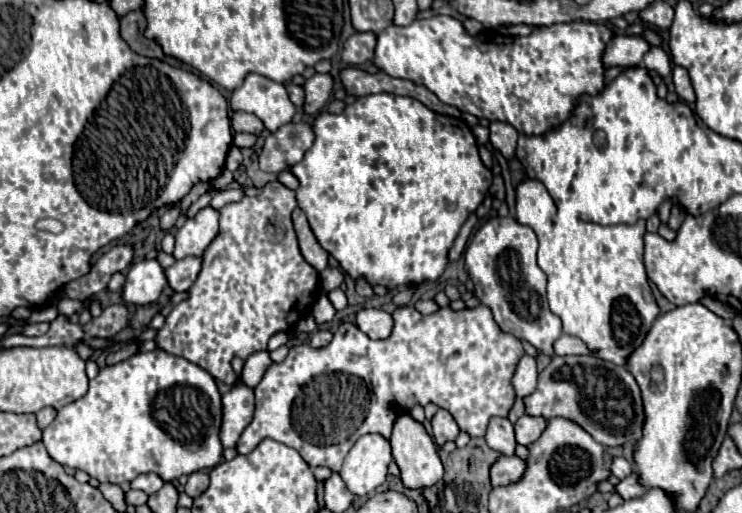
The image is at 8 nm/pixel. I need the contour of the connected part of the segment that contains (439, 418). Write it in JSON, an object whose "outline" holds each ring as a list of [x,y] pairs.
{"outline":[[[439,409],[433,419],[431,419],[431,429],[433,429],[433,441],[435,445],[443,445],[445,441],[455,441],[455,437],[459,435],[459,427],[455,423],[455,419],[449,415],[449,411]]]}

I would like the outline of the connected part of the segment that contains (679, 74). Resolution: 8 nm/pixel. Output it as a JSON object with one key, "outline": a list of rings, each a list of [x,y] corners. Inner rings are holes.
{"outline":[[[673,67],[673,83],[675,83],[677,95],[679,95],[685,103],[693,105],[693,103],[695,103],[695,91],[693,91],[691,79],[689,79],[689,75],[687,75],[687,71],[685,71],[683,67]]]}

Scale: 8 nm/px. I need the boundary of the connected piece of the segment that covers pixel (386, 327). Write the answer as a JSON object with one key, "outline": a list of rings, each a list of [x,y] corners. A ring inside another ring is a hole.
{"outline":[[[363,309],[357,313],[357,327],[371,339],[387,339],[393,331],[393,317],[383,309]]]}

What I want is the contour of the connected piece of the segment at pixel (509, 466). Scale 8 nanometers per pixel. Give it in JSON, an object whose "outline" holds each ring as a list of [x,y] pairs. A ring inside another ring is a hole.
{"outline":[[[501,455],[493,465],[491,465],[491,485],[505,485],[505,483],[513,483],[513,479],[521,477],[521,471],[525,471],[525,461],[511,455]]]}

